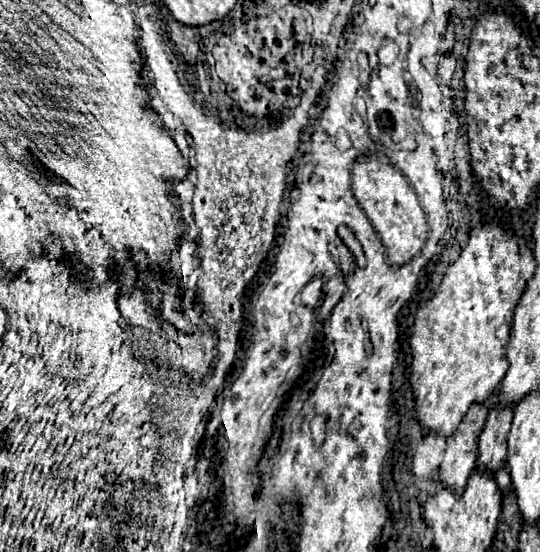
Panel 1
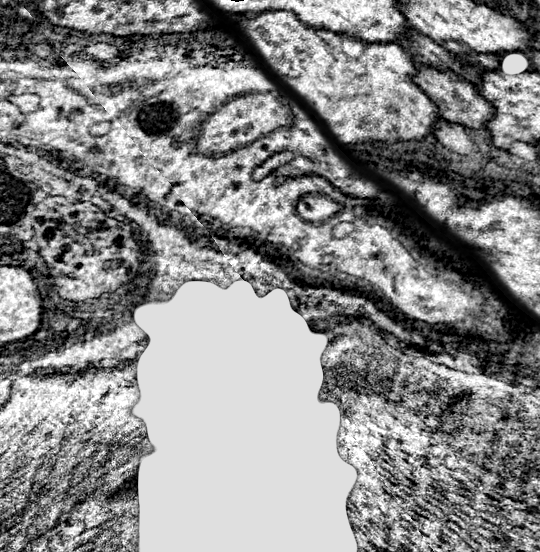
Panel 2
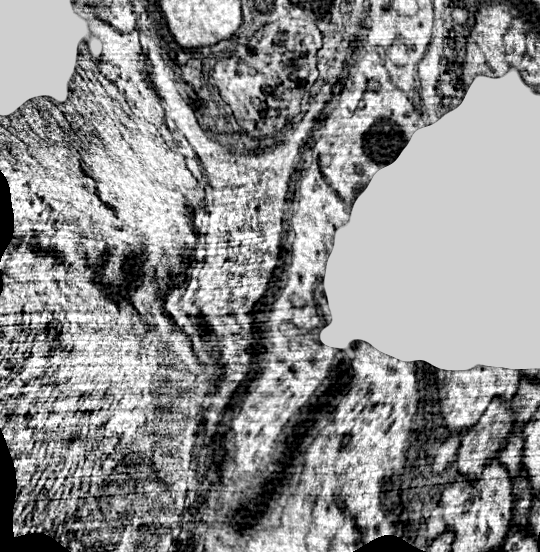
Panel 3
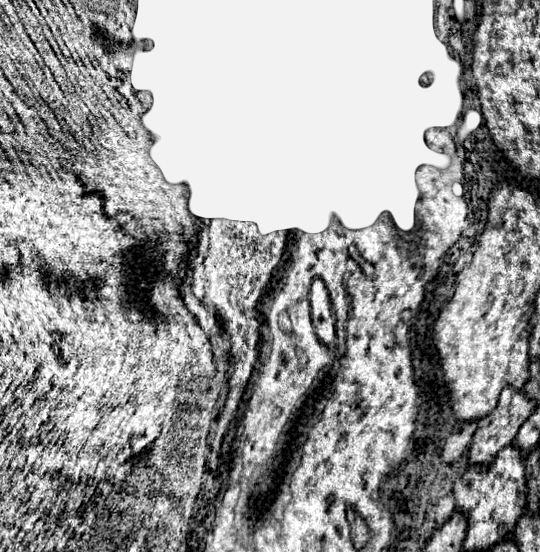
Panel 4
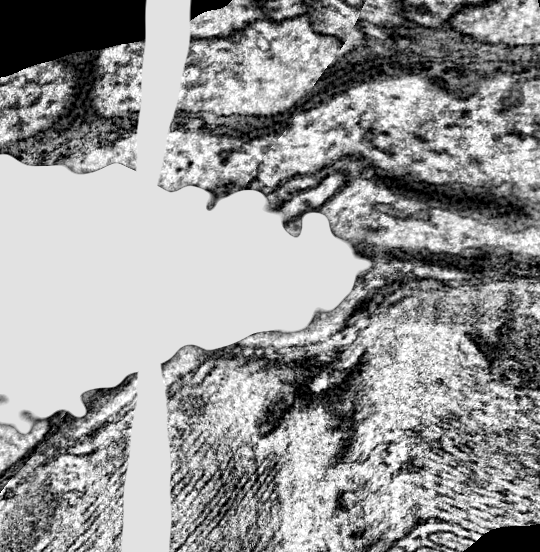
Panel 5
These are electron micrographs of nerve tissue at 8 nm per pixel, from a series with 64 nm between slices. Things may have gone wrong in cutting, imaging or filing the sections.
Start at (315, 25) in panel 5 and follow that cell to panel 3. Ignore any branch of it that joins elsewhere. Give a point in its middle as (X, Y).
(480, 444)

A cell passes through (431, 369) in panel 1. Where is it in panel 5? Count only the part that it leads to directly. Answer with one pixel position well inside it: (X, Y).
(266, 68)

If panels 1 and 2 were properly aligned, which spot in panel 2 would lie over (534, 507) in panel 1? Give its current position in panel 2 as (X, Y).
(536, 41)

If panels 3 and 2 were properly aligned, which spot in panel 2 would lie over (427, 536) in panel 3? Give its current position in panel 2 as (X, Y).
(523, 158)

